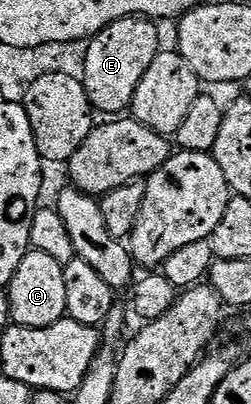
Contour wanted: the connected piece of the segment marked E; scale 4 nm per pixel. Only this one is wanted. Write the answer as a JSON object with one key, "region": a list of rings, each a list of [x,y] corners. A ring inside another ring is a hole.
{"region":[[[141,16],[121,18],[89,39],[82,86],[88,92],[91,106],[99,115],[118,116],[133,107],[136,88],[140,88],[144,72],[148,72],[152,60],[156,60],[160,52],[158,30],[154,26],[157,25],[151,19]]]}

